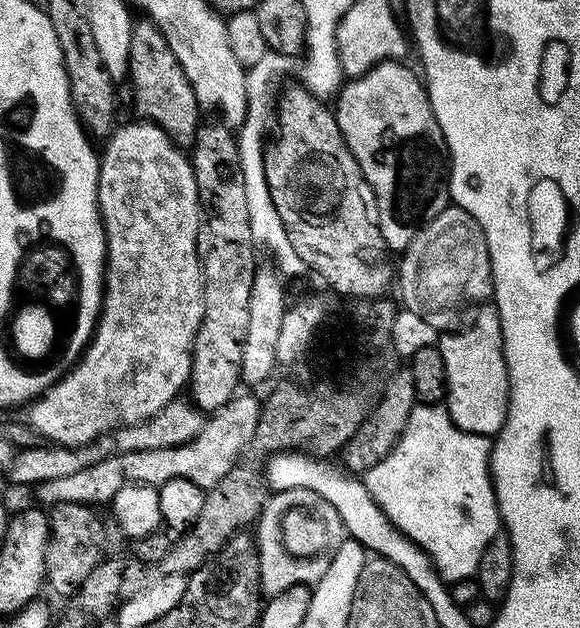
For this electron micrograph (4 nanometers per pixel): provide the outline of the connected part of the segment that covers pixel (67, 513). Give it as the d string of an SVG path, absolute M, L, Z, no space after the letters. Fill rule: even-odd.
M78 502L51 505L48 518L46 584L60 596L75 597L82 582L86 582L86 578L90 578L90 572L105 559L104 524L96 512L99 511L93 505Z

